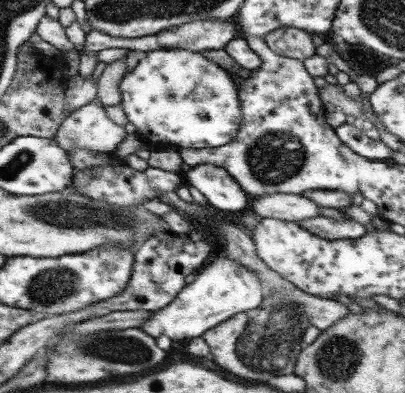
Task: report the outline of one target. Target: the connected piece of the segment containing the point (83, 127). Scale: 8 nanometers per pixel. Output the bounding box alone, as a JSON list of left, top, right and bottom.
[53,97,126,152]

